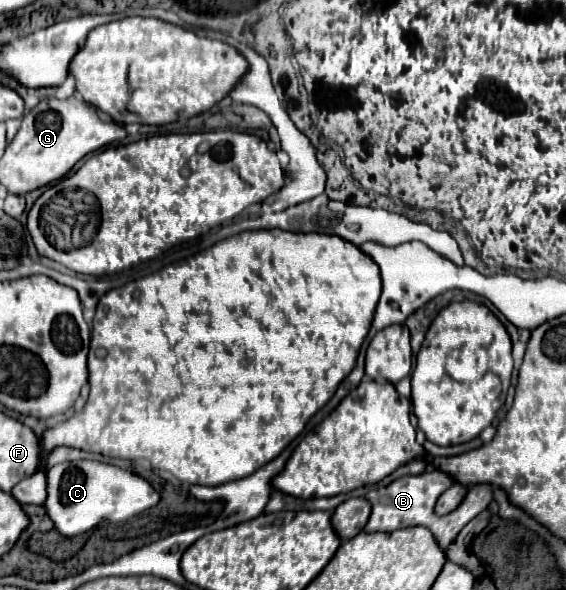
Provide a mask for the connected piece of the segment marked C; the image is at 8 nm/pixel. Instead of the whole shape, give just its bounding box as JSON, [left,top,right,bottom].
[43,461,159,537]

